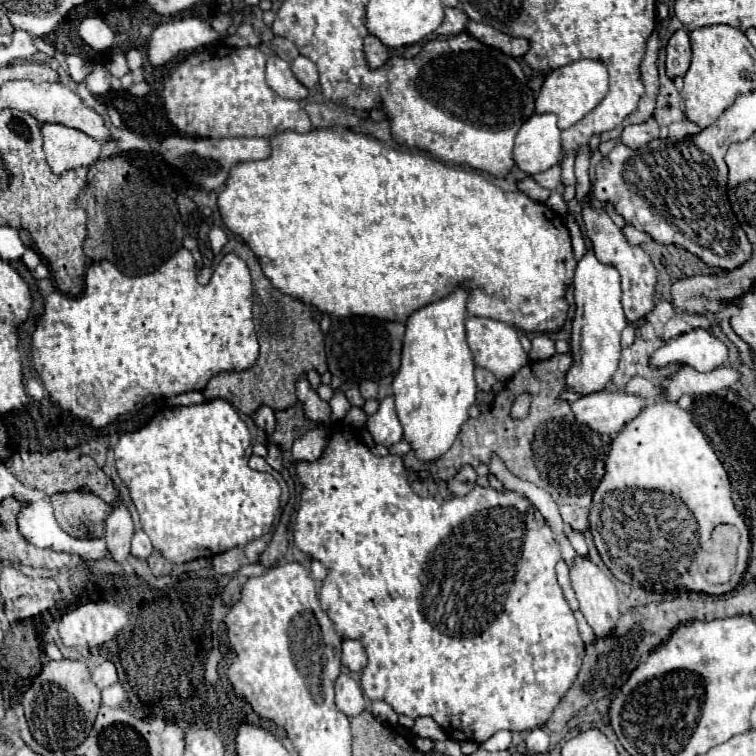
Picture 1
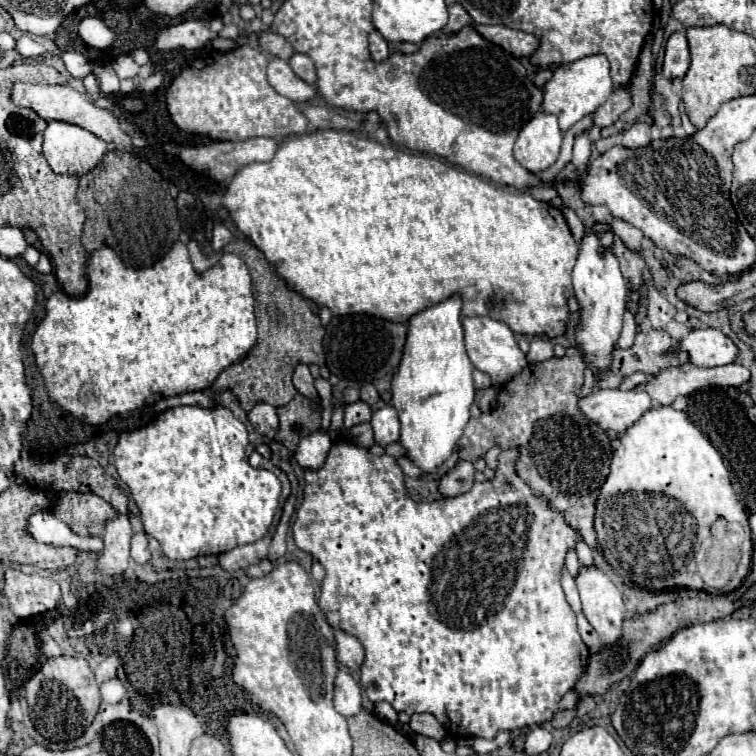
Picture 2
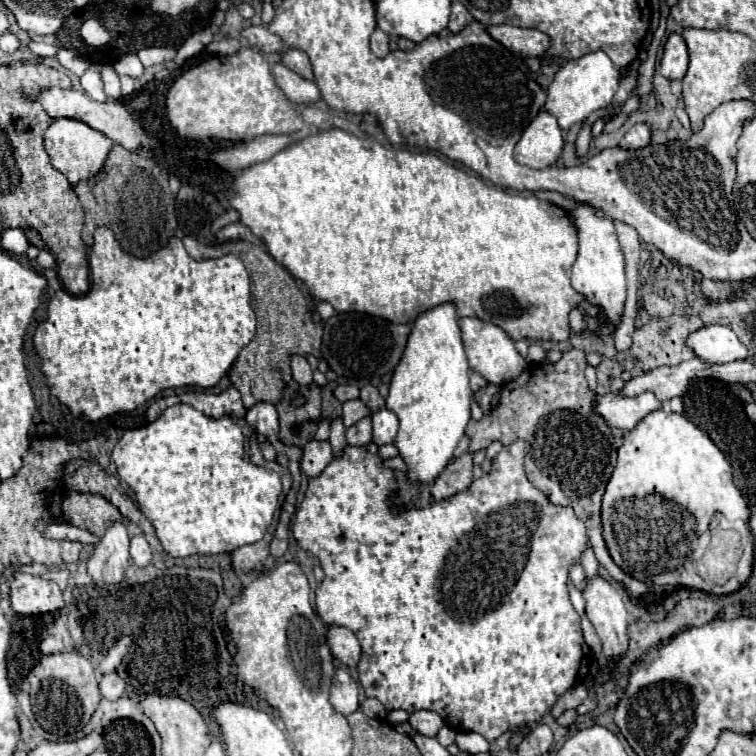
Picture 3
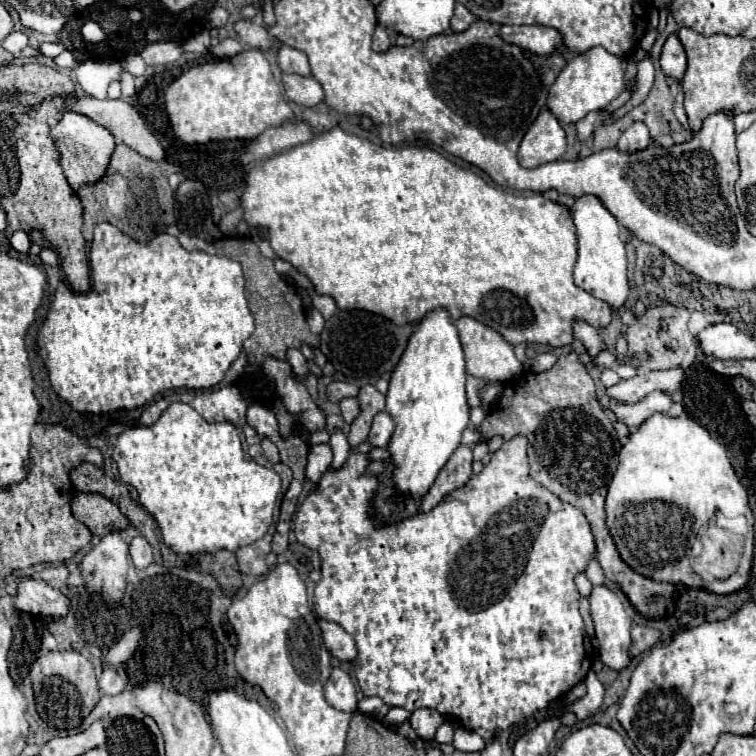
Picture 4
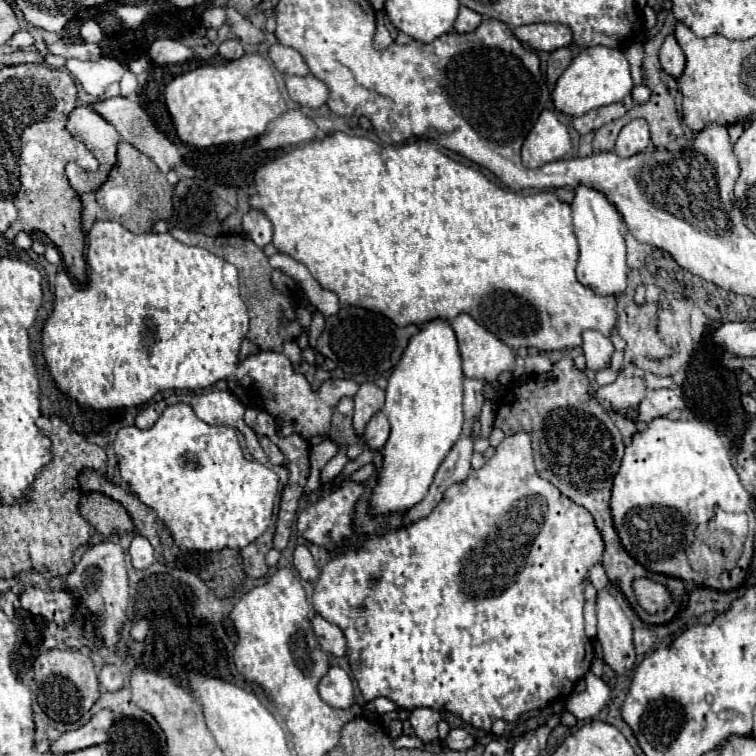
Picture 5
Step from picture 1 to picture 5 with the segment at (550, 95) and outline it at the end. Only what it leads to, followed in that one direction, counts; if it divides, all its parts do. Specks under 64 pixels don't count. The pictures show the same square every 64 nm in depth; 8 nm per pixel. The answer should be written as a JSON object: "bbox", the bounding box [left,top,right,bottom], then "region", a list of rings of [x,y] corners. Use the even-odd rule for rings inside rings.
{"bbox":[552,46,634,116],"region":[[[592,46],[592,48],[584,48],[558,78],[556,88],[552,92],[552,100],[556,110],[568,116],[582,116],[594,108],[620,102],[626,94],[630,94],[632,86],[634,82],[630,76],[630,62],[626,60],[624,50]]]}

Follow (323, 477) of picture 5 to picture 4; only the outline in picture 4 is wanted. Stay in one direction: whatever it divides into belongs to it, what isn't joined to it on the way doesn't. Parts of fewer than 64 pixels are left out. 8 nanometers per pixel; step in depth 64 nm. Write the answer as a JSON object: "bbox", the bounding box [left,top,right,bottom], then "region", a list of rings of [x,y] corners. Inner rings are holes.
{"bbox":[330,430,350,470],"region":[[[334,430],[334,434],[330,436],[330,446],[332,446],[332,450],[334,450],[334,460],[332,460],[330,468],[332,468],[332,470],[342,468],[344,462],[348,460],[348,456],[350,456],[350,444],[348,444],[346,436],[344,436],[340,430]]]}

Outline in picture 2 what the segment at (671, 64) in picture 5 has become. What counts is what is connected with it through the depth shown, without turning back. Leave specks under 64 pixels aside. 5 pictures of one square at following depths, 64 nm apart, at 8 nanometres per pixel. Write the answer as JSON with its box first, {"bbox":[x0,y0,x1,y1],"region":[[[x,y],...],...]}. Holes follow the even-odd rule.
{"bbox":[662,32,690,80],"region":[[[674,32],[666,42],[666,56],[664,56],[662,74],[668,76],[670,80],[682,78],[688,72],[688,66],[690,66],[688,40],[686,40],[684,32]]]}

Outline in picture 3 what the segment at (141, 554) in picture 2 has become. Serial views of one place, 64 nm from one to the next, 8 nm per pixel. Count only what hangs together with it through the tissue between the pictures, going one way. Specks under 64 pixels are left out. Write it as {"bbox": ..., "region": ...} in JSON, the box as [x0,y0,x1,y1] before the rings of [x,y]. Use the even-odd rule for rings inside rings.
{"bbox":[130,534,152,568],"region":[[[142,534],[140,536],[134,536],[130,540],[130,556],[132,556],[134,564],[140,566],[140,568],[144,568],[144,566],[150,564],[152,552],[150,552],[150,546],[148,546],[148,542],[146,542],[146,538]]]}

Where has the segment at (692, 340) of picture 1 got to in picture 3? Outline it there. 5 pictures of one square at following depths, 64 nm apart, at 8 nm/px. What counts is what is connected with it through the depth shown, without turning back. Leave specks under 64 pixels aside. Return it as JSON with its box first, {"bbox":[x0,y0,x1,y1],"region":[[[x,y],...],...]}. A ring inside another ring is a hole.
{"bbox":[688,326,748,364],"region":[[[704,326],[690,334],[688,346],[696,352],[696,356],[710,364],[726,364],[732,360],[748,358],[748,348],[738,340],[738,336],[728,326]]]}

